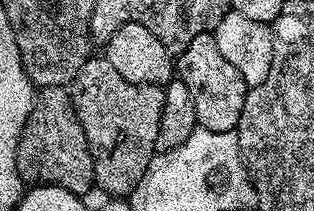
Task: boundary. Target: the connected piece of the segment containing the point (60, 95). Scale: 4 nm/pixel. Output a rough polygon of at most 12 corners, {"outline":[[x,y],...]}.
{"outline":[[64,85],[36,90],[17,144],[26,186],[78,195],[93,160]]}

